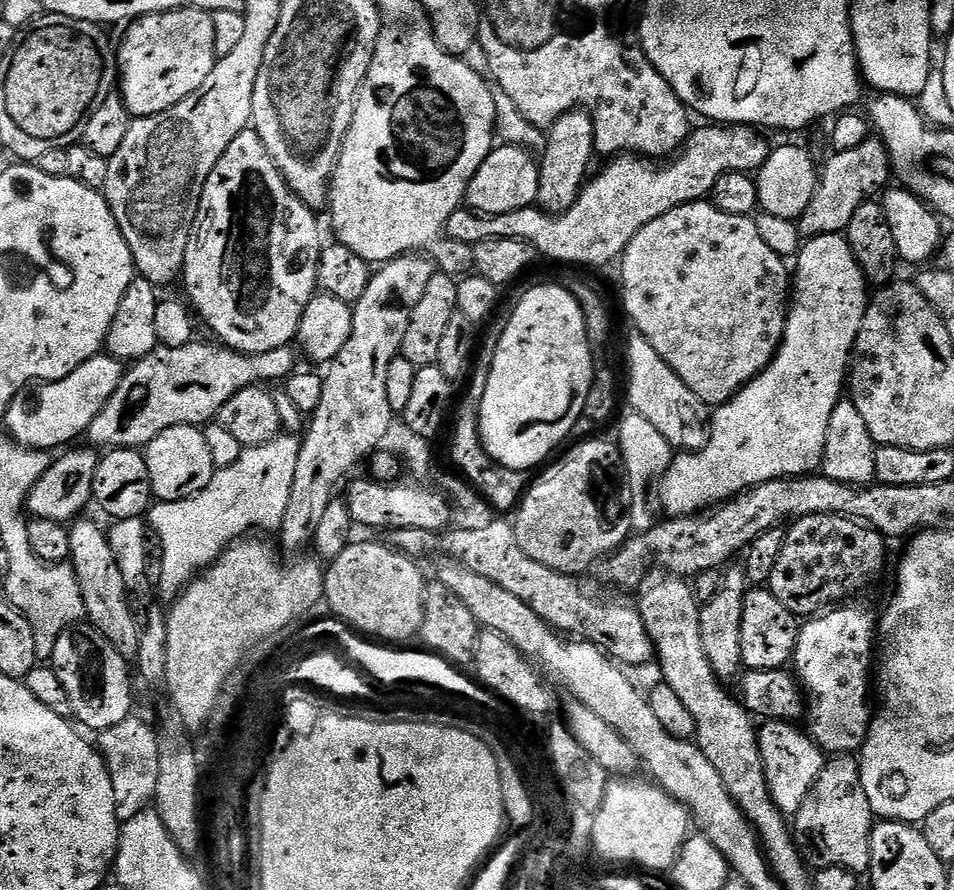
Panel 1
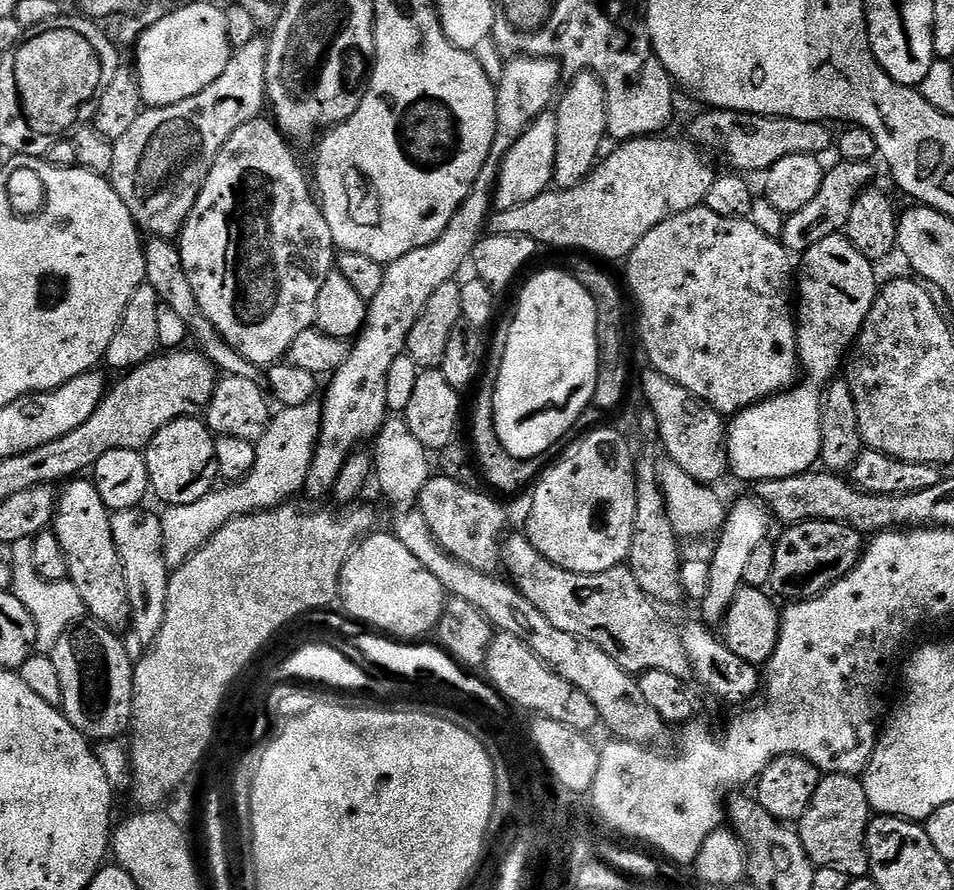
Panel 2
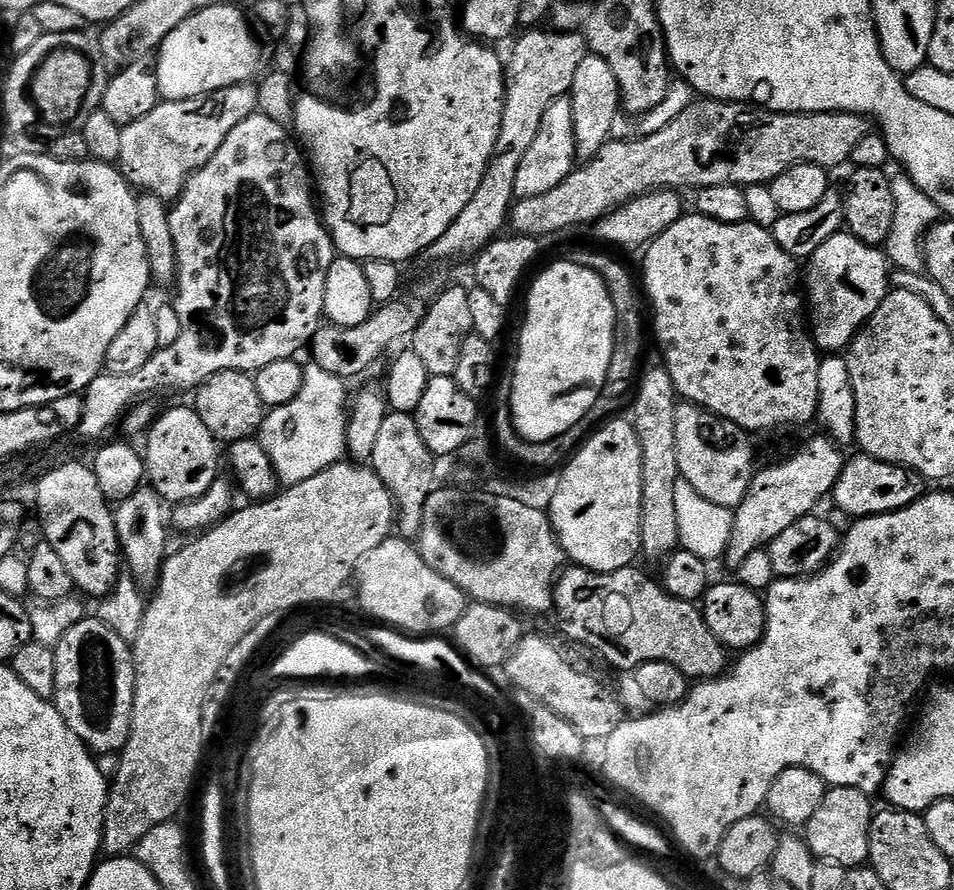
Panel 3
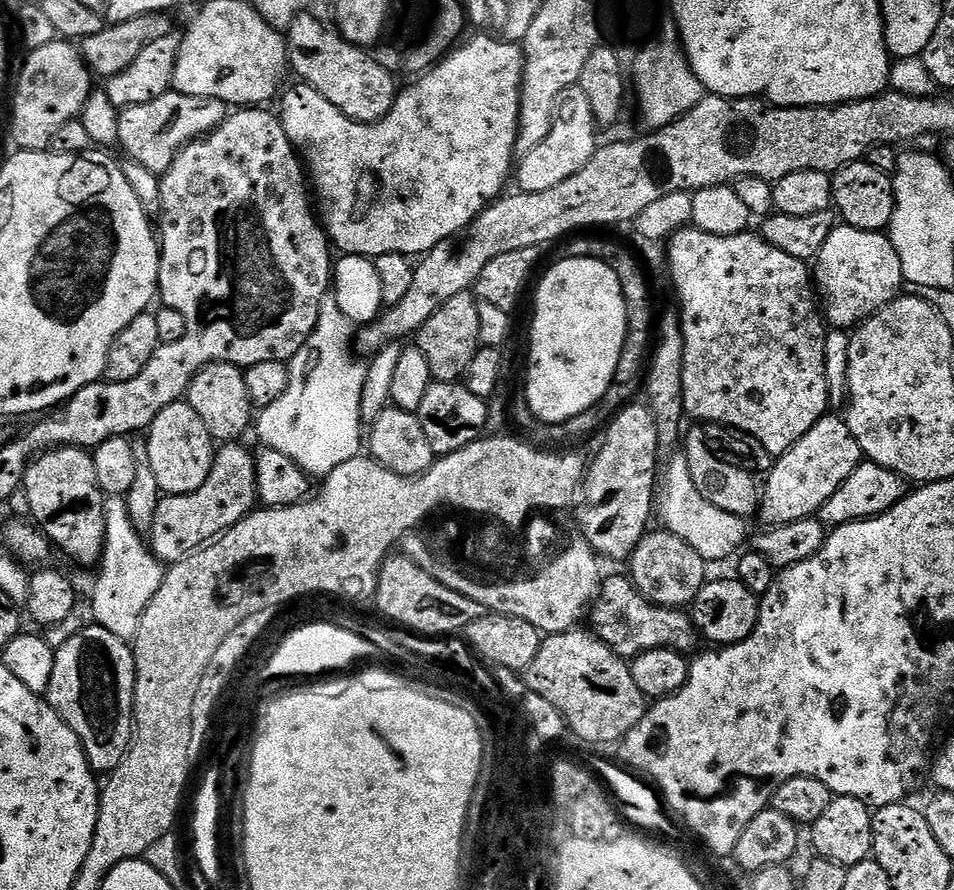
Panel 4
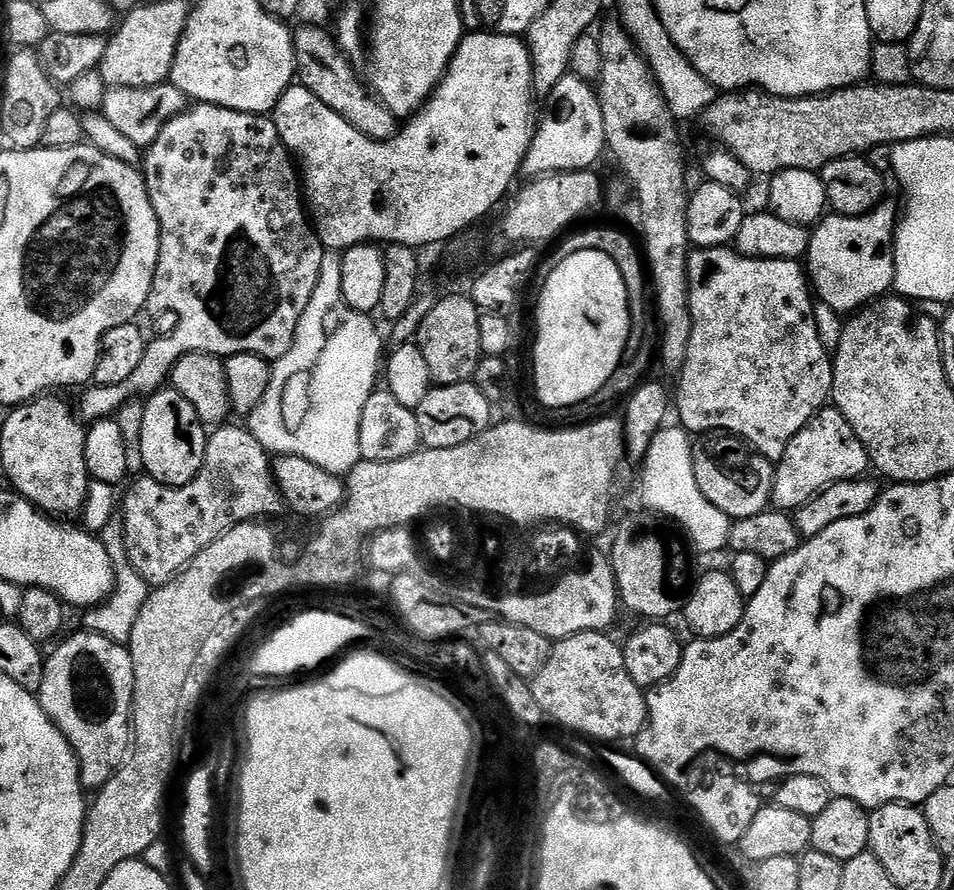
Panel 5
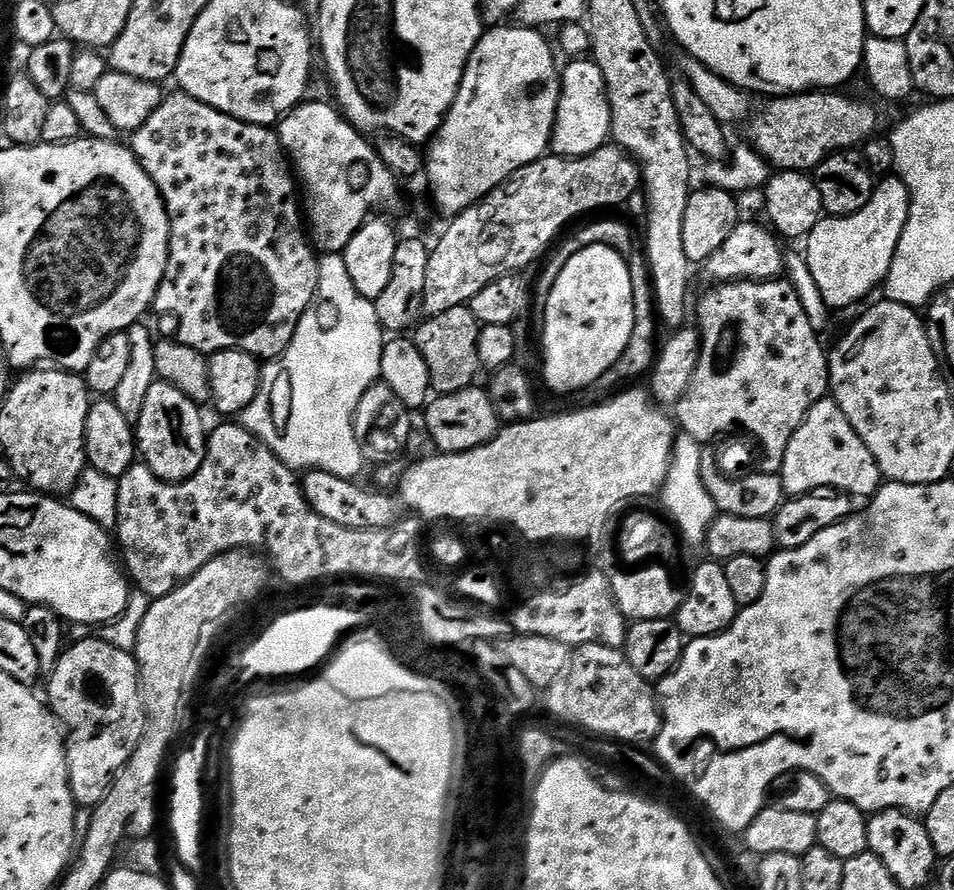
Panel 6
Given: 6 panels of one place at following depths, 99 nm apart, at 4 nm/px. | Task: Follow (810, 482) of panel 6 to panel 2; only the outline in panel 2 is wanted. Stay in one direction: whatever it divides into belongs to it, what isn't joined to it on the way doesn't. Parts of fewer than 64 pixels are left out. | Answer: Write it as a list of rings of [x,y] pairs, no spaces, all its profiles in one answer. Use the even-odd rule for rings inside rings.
[[[749,498],[740,500],[736,505],[729,507],[723,528],[715,537],[716,549],[708,560],[710,566],[710,590],[704,600],[699,601],[699,619],[708,626],[720,626],[724,623],[724,616],[730,610],[734,602],[734,594],[738,594],[740,588],[745,587],[744,575],[746,565],[750,562],[750,554],[754,554],[756,547],[765,543],[768,537],[768,520],[770,513],[759,500]]]

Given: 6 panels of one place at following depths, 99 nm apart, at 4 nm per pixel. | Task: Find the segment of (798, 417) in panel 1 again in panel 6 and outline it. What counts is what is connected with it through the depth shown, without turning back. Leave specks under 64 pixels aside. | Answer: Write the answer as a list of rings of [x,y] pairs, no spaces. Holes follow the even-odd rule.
[[[900,180],[879,181],[875,194],[853,216],[828,216],[821,218],[818,226],[806,237],[808,252],[806,259],[810,266],[810,274],[814,274],[814,282],[818,282],[818,290],[822,290],[822,298],[826,298],[829,309],[848,308],[859,300],[864,300],[872,291],[879,289],[888,278],[888,271],[894,262],[894,254],[898,250],[898,242],[906,230],[906,222],[912,213],[912,194],[909,185]]]

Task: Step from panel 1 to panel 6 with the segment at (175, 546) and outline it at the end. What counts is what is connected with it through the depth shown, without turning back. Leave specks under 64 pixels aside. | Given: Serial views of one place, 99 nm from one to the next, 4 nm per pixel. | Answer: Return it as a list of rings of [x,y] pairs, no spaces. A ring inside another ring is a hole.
[[[324,254],[319,257],[319,262],[318,278],[320,281],[318,282],[314,307],[310,307],[304,311],[304,317],[298,322],[298,330],[294,334],[290,346],[284,351],[283,356],[263,365],[262,375],[260,377],[260,389],[254,398],[254,402],[250,402],[250,406],[242,414],[242,423],[244,427],[249,428],[249,430],[253,432],[253,434],[255,434],[287,468],[293,470],[311,470],[317,468],[318,470],[326,470],[330,474],[338,474],[338,478],[356,480],[357,477],[359,477],[359,472],[366,467],[366,461],[362,450],[358,446],[358,438],[354,434],[354,414],[358,410],[358,402],[362,402],[362,394],[366,394],[366,390],[370,390],[370,386],[380,380],[382,350],[386,343],[386,333],[382,325],[378,322],[375,303],[366,298],[362,298],[362,294],[358,294],[358,290],[354,286],[354,281],[350,278],[349,271],[346,270],[346,262],[344,261],[343,255]]]

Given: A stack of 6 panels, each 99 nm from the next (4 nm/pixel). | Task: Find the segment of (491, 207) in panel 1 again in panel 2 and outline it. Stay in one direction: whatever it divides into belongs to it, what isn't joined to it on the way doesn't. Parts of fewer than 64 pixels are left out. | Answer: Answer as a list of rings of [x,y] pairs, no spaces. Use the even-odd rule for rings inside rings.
[[[552,110],[543,112],[540,117],[532,121],[532,125],[524,131],[522,138],[518,138],[518,142],[514,142],[514,146],[510,146],[510,150],[500,163],[500,172],[496,176],[494,185],[494,204],[497,209],[510,210],[510,206],[522,206],[522,202],[530,202],[530,198],[538,198],[543,192],[549,191],[552,184],[554,162],[556,161],[557,142],[558,122],[556,121],[556,113]]]

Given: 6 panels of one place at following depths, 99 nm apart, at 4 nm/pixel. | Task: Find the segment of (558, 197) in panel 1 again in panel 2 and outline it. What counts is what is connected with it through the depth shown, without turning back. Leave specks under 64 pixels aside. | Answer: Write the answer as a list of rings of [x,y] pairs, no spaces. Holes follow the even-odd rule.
[[[577,72],[569,80],[572,81],[569,82],[568,89],[566,84],[554,108],[558,122],[558,142],[552,184],[560,190],[578,186],[592,173],[602,156],[600,147],[608,136],[606,102],[600,81],[591,72]]]

